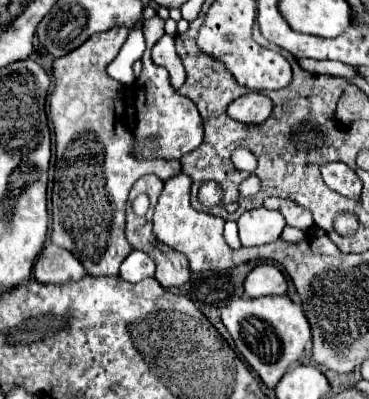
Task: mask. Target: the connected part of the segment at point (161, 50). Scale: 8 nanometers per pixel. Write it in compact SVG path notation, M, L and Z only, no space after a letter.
M164 34L152 48L152 60L160 66L164 66L170 72L170 84L174 88L180 88L186 80L186 70L184 64L174 48L174 36Z

